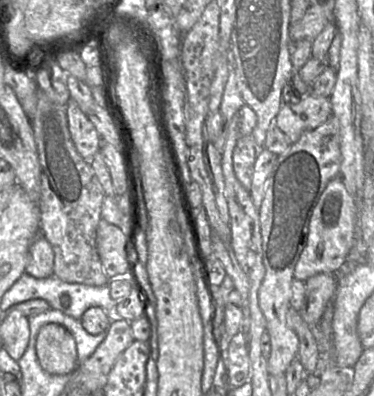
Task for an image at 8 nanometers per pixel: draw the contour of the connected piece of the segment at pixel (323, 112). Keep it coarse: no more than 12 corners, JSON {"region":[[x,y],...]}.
{"region":[[330,97],[282,104],[275,124],[290,141],[332,115]]}

